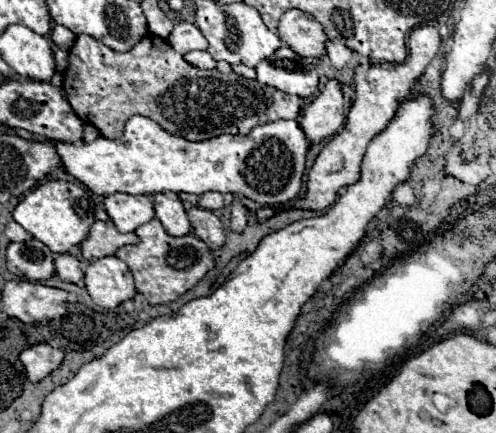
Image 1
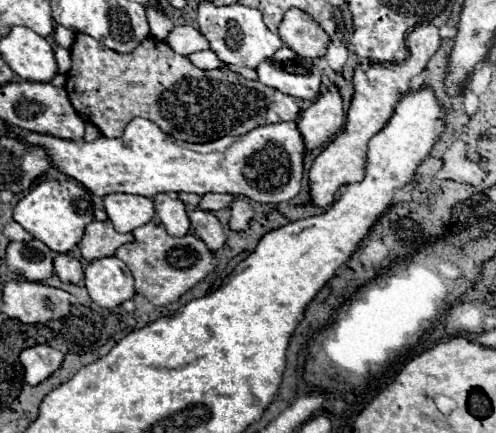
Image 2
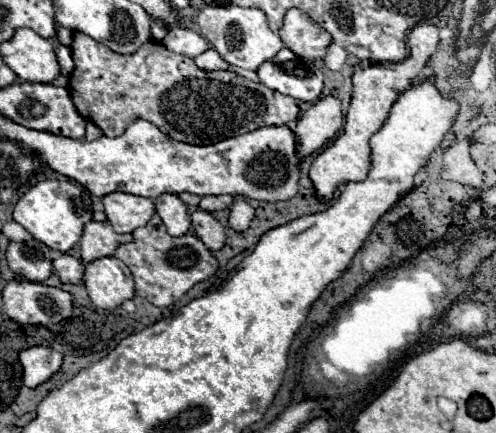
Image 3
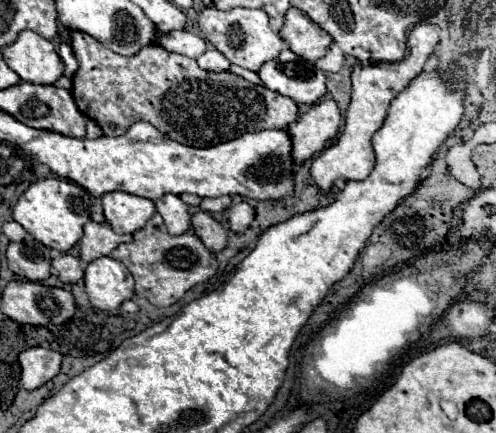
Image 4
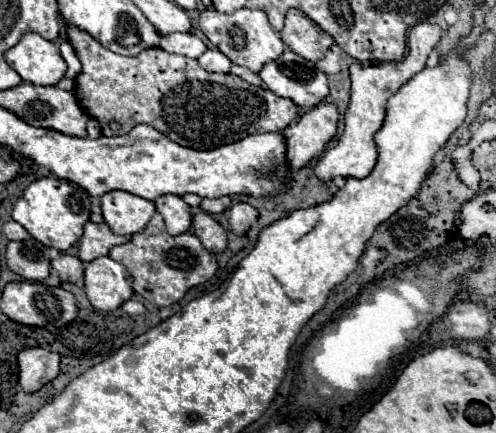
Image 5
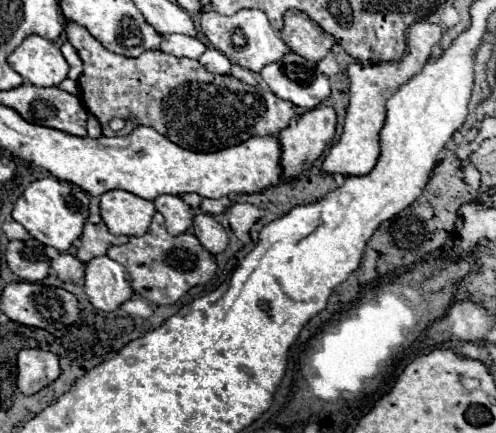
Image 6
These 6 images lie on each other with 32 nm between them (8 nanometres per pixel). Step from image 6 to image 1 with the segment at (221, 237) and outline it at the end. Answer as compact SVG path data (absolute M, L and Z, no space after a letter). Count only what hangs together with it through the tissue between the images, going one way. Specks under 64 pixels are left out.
M192 206L188 212L186 212L188 220L192 222L194 226L194 232L200 240L204 240L204 244L208 244L208 248L220 248L224 244L224 226L220 222L220 218L206 210L206 208L200 208L200 206Z

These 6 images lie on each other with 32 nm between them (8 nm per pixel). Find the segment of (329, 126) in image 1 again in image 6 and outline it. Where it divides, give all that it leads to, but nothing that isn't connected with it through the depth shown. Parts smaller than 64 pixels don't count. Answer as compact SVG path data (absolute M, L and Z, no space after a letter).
M316 106L308 112L304 112L296 122L292 122L288 128L284 128L280 136L280 144L284 148L284 180L296 180L304 170L314 164L324 148L330 144L336 132L336 110L332 106Z

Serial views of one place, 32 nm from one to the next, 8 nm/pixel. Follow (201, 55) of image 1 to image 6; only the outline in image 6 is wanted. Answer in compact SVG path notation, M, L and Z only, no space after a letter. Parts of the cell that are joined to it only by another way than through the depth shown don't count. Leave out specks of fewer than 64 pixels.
M206 50L198 60L208 72L214 74L228 74L230 72L230 60L220 50Z

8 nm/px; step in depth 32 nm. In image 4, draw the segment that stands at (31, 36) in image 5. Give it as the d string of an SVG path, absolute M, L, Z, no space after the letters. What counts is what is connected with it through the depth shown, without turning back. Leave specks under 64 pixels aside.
M22 30L14 44L2 48L2 56L22 80L32 84L54 84L64 72L54 44L32 30Z

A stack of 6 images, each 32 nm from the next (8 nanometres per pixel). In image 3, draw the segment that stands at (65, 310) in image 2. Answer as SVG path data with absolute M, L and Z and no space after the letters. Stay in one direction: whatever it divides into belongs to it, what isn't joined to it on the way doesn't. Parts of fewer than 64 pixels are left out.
M10 280L2 290L2 312L20 324L56 324L72 316L72 296L40 282Z

